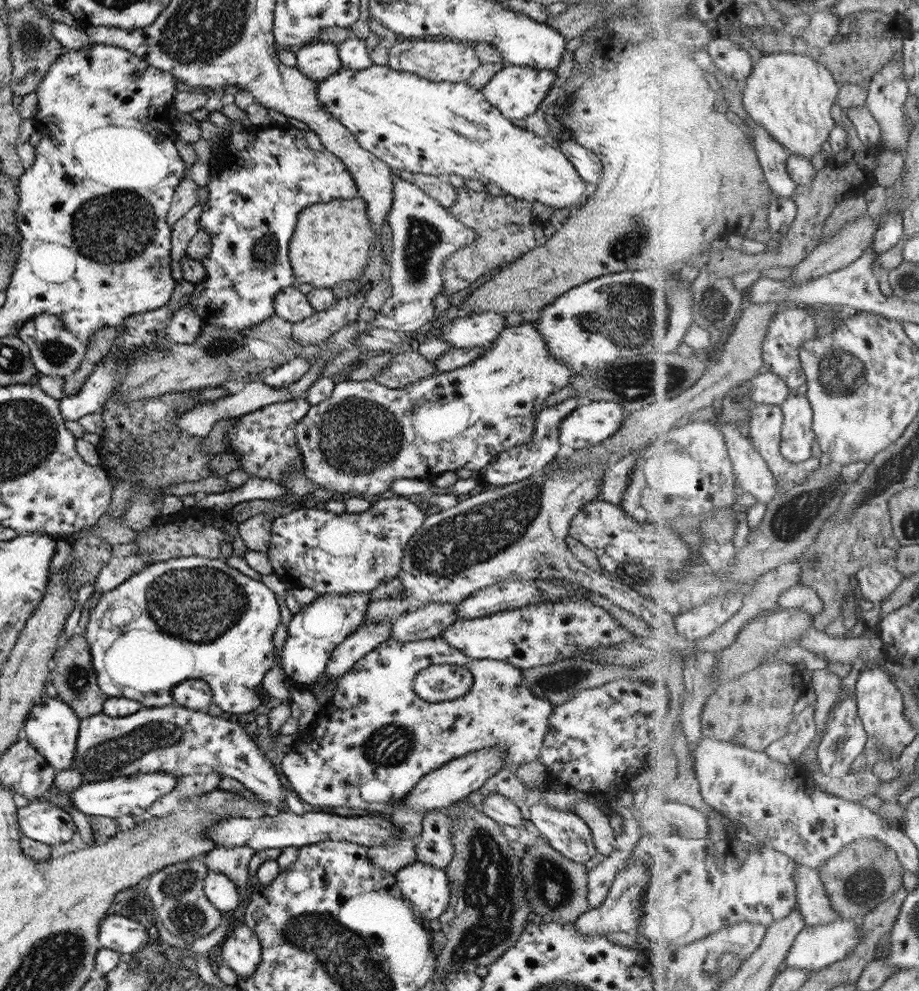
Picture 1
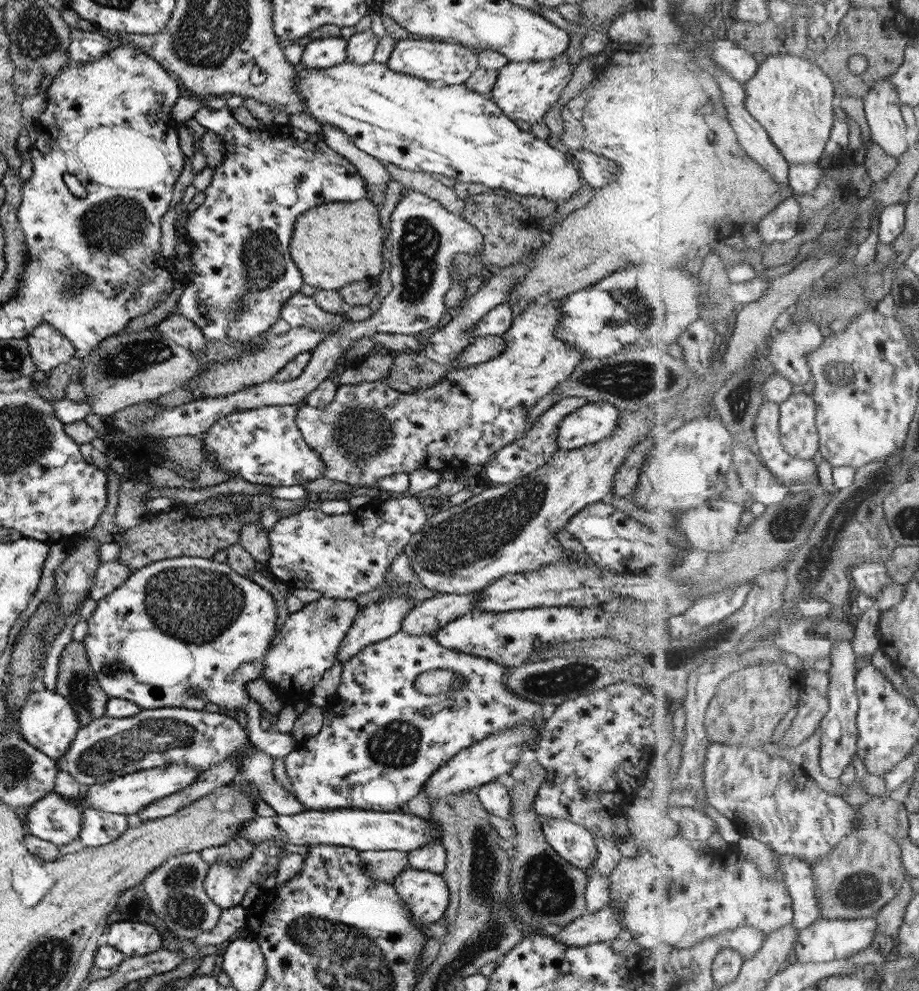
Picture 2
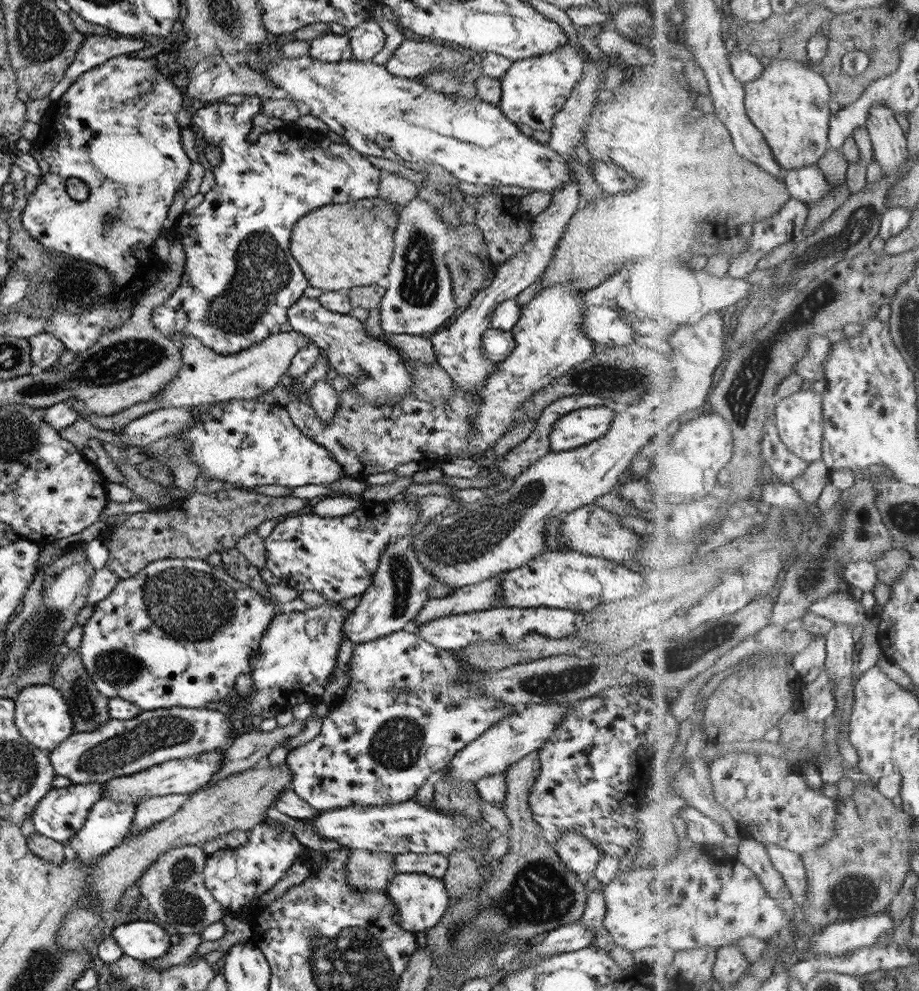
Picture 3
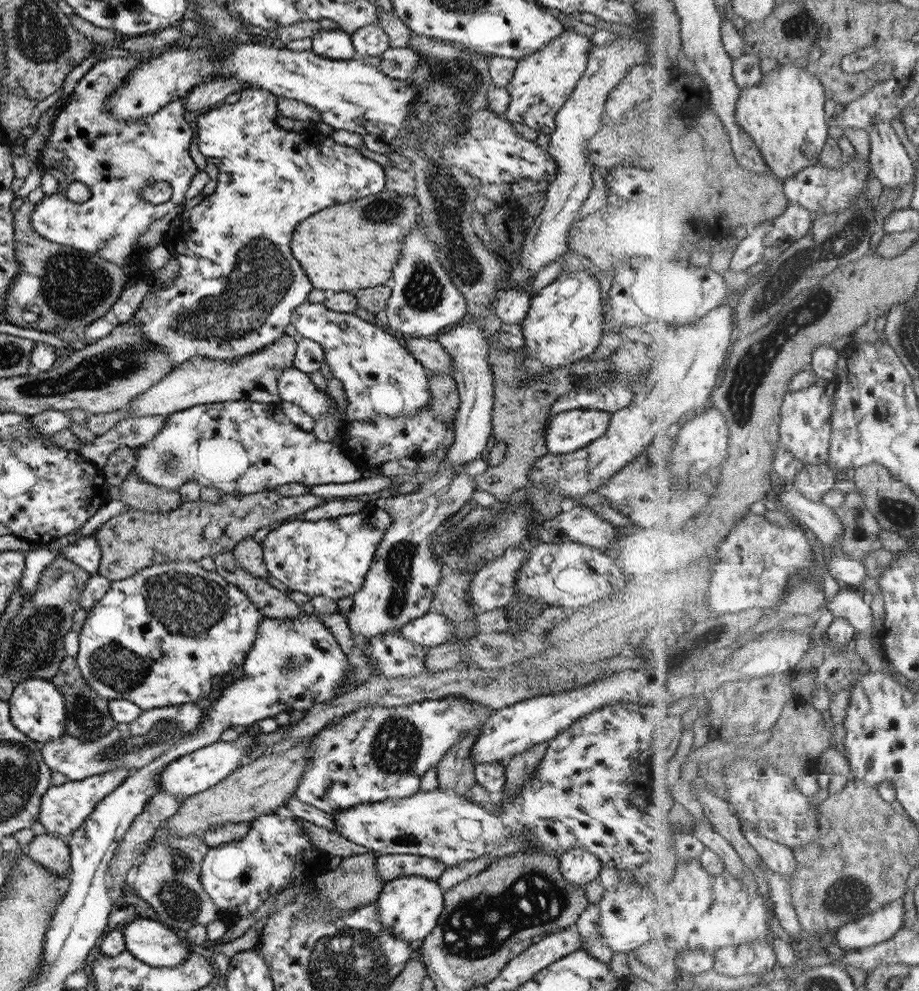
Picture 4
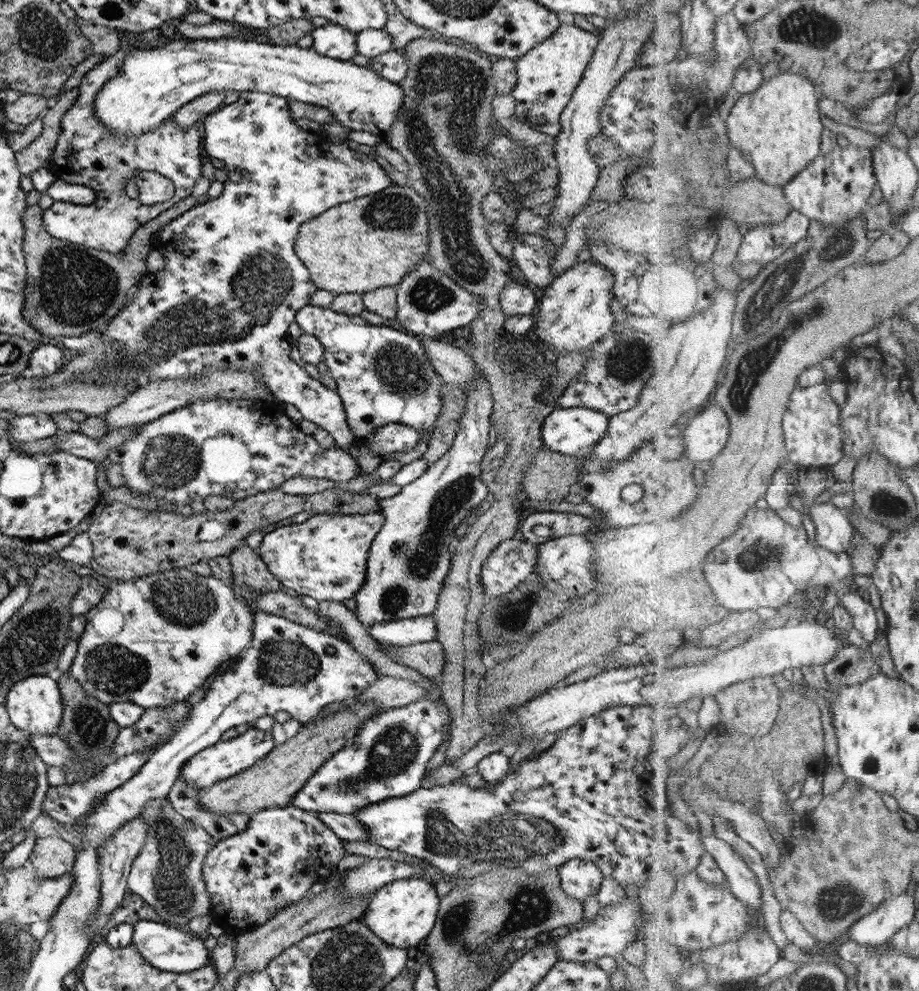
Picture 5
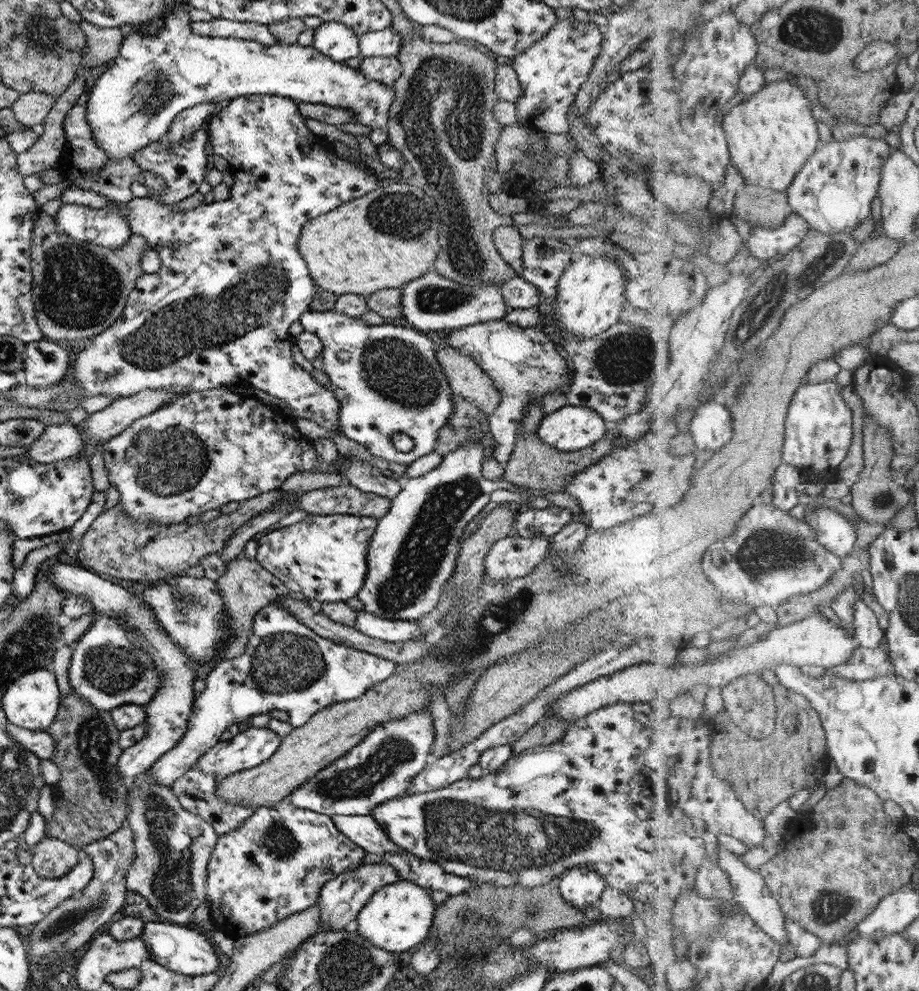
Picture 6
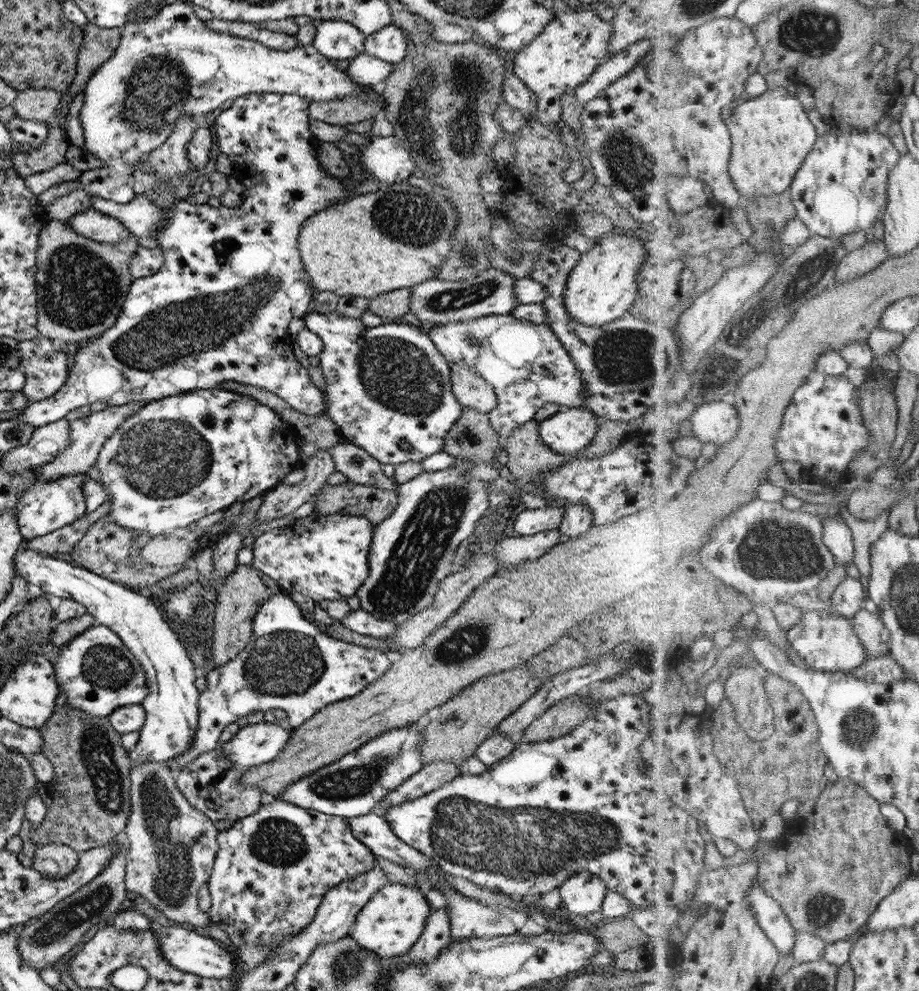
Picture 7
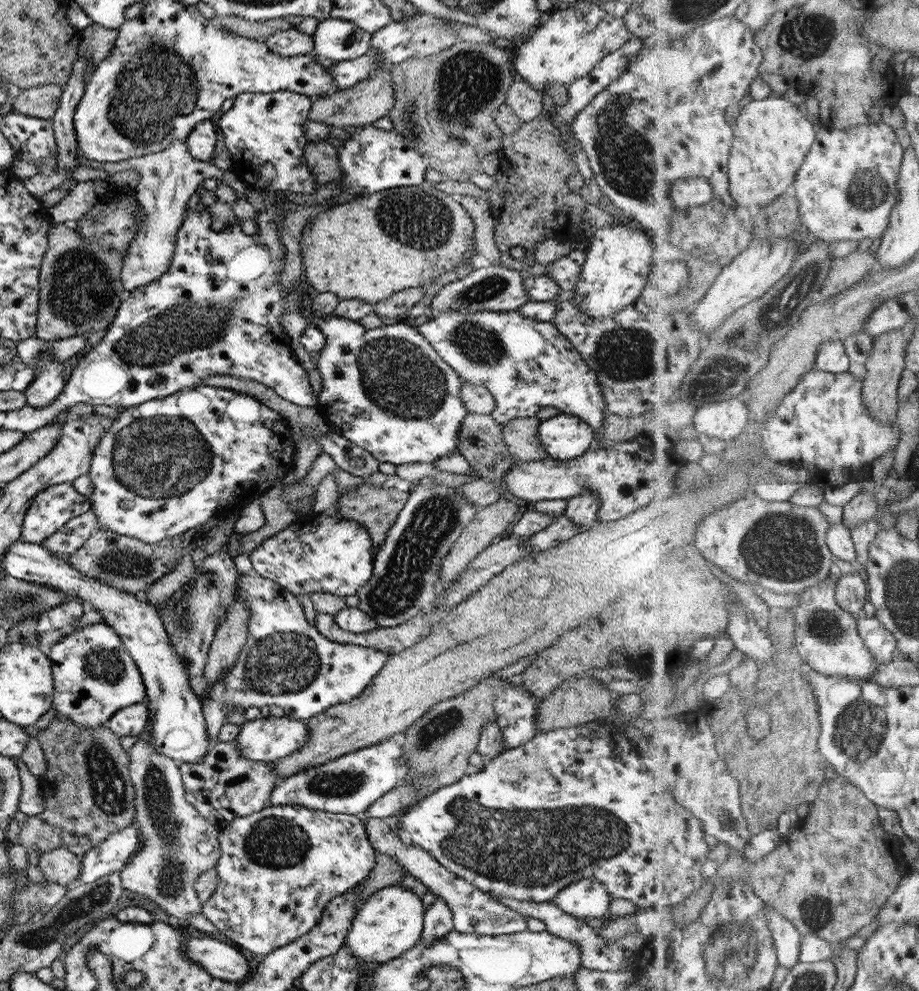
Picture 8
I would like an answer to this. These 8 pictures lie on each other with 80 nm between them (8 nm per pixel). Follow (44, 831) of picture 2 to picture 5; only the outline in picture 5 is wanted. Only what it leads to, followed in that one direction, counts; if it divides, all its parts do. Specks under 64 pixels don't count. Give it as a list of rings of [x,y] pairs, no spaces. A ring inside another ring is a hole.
[[[169,738],[162,740],[162,742],[159,742],[156,746],[150,746],[148,750],[121,756],[119,760],[107,763],[99,772],[87,777],[84,781],[77,781],[68,785],[49,786],[42,800],[42,809],[45,810],[45,814],[47,814],[51,820],[55,820],[55,822],[58,821],[59,824],[67,828],[67,826],[74,824],[75,818],[80,818],[80,816],[83,816],[90,810],[90,804],[92,804],[100,794],[109,792],[117,788],[120,784],[123,784],[126,780],[129,780],[129,778],[142,767],[142,764],[146,761],[147,755],[150,755],[159,745],[168,740]]]

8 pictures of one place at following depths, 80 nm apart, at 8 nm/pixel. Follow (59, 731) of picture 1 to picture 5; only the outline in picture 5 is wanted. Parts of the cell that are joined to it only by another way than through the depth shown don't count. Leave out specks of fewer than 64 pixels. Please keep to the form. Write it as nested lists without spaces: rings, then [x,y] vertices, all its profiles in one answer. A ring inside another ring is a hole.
[[[38,674],[28,676],[12,684],[5,695],[3,706],[8,712],[10,723],[26,734],[55,735],[61,718],[61,694],[57,687],[55,675]]]

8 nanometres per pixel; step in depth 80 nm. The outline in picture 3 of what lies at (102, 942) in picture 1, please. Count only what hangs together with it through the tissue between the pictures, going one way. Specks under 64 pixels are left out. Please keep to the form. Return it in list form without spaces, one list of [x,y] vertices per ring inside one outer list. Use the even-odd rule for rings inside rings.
[[[137,921],[115,926],[110,938],[115,939],[122,955],[141,962],[153,962],[171,950],[169,936],[169,931],[158,922]]]

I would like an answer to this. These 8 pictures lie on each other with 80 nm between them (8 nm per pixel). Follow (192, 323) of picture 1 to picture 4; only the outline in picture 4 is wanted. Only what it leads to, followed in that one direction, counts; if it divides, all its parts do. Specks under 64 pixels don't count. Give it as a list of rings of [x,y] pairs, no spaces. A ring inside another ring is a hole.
[[[281,335],[264,349],[231,359],[230,362],[194,356],[179,363],[167,376],[151,388],[140,392],[125,408],[128,418],[141,416],[168,416],[197,404],[227,401],[251,401],[256,403],[280,403],[276,380],[284,368],[292,364],[299,336]]]

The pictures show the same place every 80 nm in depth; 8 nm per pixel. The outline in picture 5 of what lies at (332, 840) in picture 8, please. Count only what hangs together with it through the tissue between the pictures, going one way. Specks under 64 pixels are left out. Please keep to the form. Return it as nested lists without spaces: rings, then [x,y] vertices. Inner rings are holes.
[[[291,804],[254,812],[243,832],[217,841],[213,848],[207,851],[201,863],[202,881],[210,903],[211,922],[221,930],[237,930],[243,933],[263,926],[275,913],[293,904],[299,904],[310,892],[319,888],[322,878],[327,873],[336,870],[337,861],[348,855],[341,850],[340,840],[341,838],[311,812]]]

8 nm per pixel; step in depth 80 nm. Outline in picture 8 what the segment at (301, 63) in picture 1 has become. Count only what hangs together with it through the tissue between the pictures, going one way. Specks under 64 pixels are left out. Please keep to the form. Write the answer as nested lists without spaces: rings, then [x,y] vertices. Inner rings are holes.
[[[341,19],[319,21],[311,37],[313,54],[337,62],[353,60],[370,48],[370,34]]]

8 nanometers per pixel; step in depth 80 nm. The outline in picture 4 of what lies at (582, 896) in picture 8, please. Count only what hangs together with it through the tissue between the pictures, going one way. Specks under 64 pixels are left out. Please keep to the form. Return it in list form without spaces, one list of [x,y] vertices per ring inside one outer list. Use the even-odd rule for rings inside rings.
[[[571,847],[558,856],[559,870],[577,886],[581,896],[586,893],[587,882],[595,880],[600,869],[600,860],[592,853],[579,847]]]

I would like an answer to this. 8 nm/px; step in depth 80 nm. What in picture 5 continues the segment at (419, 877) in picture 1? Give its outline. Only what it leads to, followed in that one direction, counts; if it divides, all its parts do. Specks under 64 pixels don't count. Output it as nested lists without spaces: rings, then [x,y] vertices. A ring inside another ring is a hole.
[[[407,878],[388,882],[371,894],[361,914],[365,928],[379,941],[395,948],[406,949],[419,943],[433,929],[439,898],[434,886],[421,878]]]

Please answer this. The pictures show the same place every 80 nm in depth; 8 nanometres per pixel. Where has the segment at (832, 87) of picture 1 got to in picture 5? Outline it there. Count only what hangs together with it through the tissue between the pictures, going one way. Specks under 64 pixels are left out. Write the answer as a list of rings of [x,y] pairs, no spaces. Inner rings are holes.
[[[794,69],[773,76],[753,92],[741,94],[725,124],[730,144],[754,164],[755,177],[784,187],[821,157],[821,136],[826,128],[821,122],[819,96],[819,88]]]

